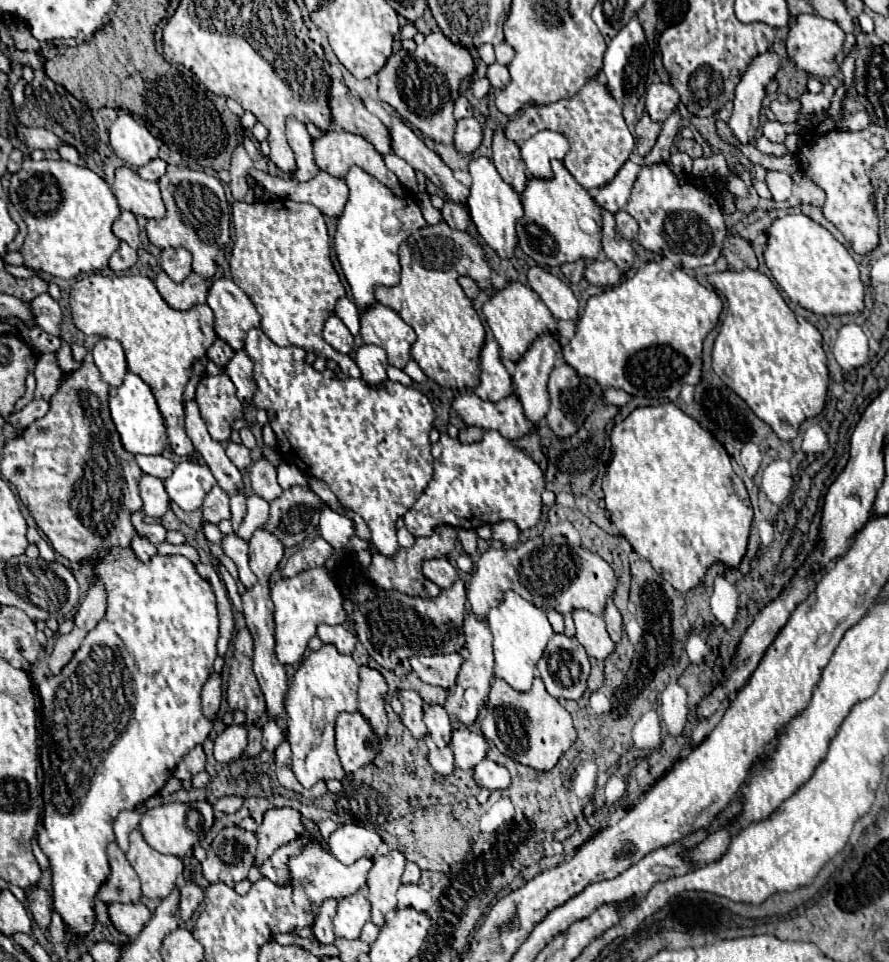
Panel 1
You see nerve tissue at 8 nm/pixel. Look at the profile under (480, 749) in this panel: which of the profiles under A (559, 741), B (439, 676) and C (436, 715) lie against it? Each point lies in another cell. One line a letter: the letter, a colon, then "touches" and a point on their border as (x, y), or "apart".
A: touches (484, 736)
B: apart
C: touches (450, 736)

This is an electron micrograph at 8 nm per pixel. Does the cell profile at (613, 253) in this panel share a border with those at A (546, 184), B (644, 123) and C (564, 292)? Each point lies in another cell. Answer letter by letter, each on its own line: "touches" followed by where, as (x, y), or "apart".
A: touches (600, 232)
B: apart
C: apart

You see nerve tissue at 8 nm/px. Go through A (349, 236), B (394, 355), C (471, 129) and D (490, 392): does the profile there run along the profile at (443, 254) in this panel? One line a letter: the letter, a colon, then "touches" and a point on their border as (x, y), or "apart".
A: touches (399, 264)
B: touches (404, 321)
C: apart
D: touches (479, 358)

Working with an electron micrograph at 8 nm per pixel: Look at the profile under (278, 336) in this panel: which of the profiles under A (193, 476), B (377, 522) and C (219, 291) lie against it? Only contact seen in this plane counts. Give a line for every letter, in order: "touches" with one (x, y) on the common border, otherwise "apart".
A: apart
B: touches (281, 345)
C: touches (249, 298)

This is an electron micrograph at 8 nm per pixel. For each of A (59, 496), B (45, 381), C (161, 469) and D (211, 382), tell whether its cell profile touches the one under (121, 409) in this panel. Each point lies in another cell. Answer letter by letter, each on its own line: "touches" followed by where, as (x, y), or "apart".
A: touches (116, 426)
B: apart
C: touches (147, 454)
D: apart

